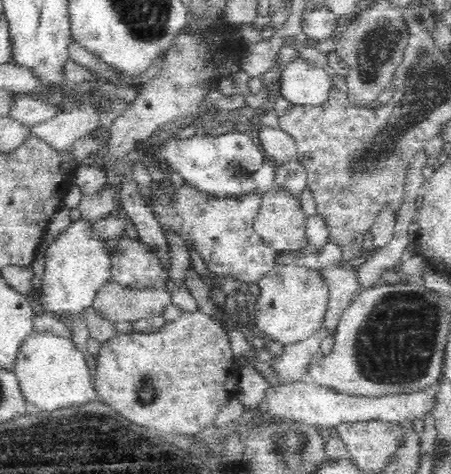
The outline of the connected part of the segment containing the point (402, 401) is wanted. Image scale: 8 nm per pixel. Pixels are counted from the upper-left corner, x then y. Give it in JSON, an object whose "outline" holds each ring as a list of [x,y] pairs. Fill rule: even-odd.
{"outline":[[[302,379],[287,382],[283,386],[270,386],[265,391],[265,404],[262,406],[268,418],[292,418],[292,420],[302,420],[318,427],[336,427],[343,420],[355,422],[355,420],[371,420],[371,418],[402,423],[407,418],[421,418],[421,414],[427,410],[431,412],[433,395],[434,391],[430,388],[381,396],[350,395],[338,393],[331,387]]]}

